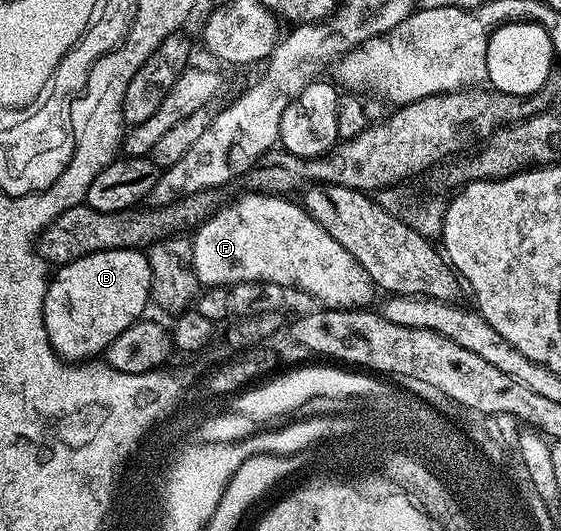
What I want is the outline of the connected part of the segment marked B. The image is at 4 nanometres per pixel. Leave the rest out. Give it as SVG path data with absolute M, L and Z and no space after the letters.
M109 249L92 255L84 255L72 263L61 266L58 273L49 278L44 299L44 323L48 339L55 353L67 363L86 363L106 349L118 335L143 316L146 304L151 304L150 258L137 249Z

